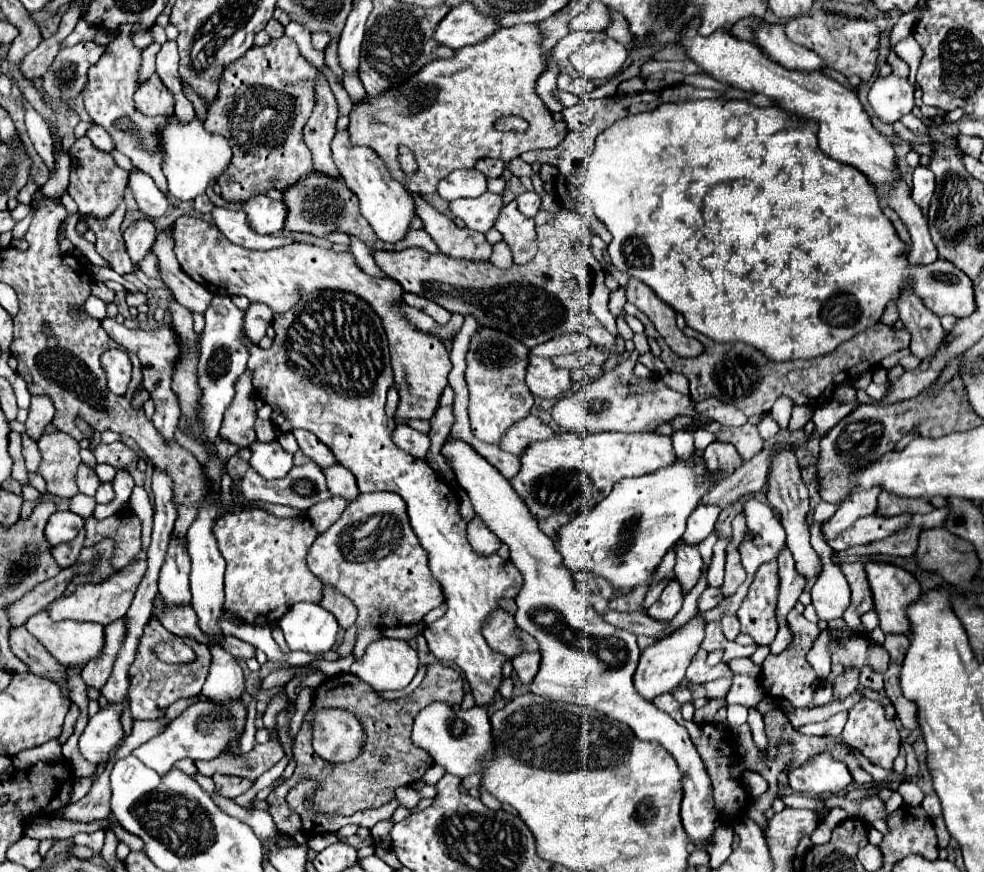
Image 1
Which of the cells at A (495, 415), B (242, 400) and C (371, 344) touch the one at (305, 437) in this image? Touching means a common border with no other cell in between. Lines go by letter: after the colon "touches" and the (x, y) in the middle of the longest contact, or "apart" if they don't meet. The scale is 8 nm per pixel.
A: apart
B: apart
C: touches (317, 439)

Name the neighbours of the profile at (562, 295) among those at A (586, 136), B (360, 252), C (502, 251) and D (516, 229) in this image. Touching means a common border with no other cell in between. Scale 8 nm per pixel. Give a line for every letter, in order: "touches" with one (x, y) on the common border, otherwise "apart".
A: apart
B: touches (379, 266)
C: touches (500, 267)
D: touches (528, 261)

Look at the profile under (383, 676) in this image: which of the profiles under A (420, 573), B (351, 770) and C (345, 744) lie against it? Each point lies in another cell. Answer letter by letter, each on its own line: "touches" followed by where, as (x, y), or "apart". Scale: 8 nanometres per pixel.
A: touches (367, 646)
B: touches (364, 682)
C: apart

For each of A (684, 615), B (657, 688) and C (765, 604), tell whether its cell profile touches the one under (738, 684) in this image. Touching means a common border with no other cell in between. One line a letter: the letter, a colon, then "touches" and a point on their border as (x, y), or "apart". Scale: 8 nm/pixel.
A: apart
B: apart
C: apart

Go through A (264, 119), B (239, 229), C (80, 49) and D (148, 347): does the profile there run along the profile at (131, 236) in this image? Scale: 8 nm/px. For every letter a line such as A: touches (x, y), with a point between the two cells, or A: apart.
A: apart
B: apart
C: apart
D: apart

